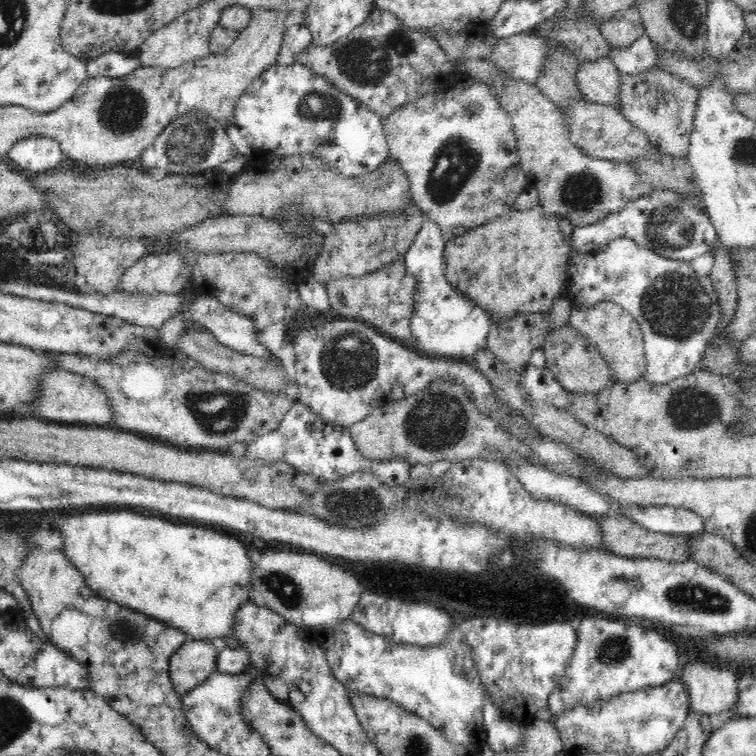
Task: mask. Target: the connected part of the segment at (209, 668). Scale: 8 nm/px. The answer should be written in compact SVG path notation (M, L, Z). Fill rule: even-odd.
M190 639L170 657L169 674L180 695L216 673L217 651L211 641Z

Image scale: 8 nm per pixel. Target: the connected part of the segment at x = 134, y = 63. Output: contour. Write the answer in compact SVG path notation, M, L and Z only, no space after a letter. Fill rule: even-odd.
M107 52L87 61L87 76L92 78L126 76L140 66L137 53Z

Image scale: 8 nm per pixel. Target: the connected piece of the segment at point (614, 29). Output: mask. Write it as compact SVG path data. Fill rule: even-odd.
M634 6L604 21L599 29L610 48L628 48L645 34L641 12Z

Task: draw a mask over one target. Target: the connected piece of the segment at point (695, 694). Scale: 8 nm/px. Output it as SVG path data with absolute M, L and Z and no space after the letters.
M709 658L692 662L684 668L679 679L688 691L690 710L706 715L715 715L736 706L738 676L726 667L711 664Z

